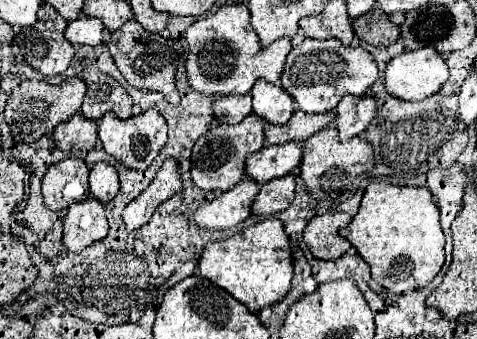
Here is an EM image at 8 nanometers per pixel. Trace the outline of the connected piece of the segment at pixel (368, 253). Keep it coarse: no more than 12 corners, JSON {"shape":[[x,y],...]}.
{"shape":[[369,184],[341,230],[393,294],[445,262],[431,192]]}

